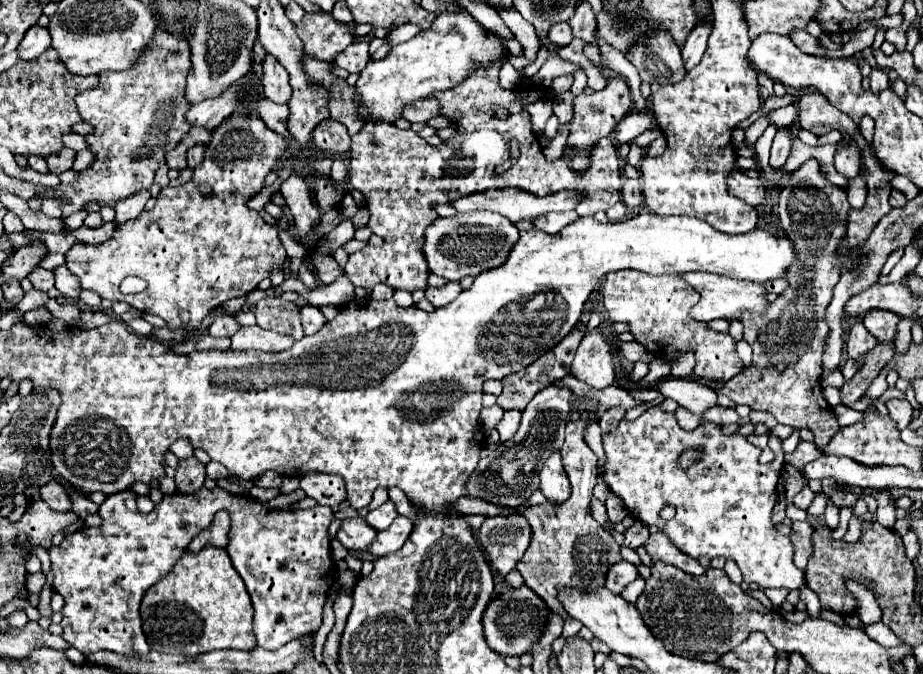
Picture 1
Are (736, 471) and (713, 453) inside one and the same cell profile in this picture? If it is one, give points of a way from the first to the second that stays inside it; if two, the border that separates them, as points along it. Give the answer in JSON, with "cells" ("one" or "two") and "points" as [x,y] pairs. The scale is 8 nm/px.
{"cells":"one","points":[[726,458]]}

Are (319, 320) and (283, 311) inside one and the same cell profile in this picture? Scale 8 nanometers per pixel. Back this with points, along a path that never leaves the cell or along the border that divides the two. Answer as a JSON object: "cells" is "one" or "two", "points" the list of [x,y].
{"cells":"two","points":[[300,304],[301,323],[304,327],[305,335]]}

